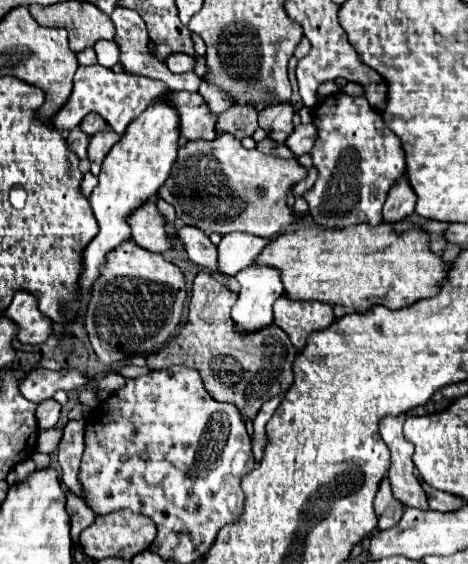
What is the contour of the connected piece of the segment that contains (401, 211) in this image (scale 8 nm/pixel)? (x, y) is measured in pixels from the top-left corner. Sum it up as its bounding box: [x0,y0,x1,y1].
[382,177,416,223]

